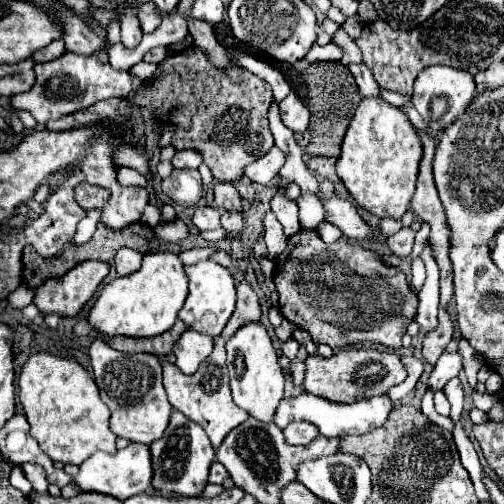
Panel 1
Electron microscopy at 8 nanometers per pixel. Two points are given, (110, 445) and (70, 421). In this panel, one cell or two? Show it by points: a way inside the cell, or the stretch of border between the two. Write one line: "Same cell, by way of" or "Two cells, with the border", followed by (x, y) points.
Same cell, by way of (89, 433)

